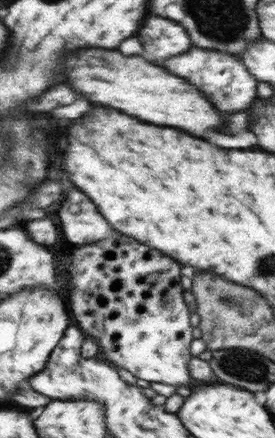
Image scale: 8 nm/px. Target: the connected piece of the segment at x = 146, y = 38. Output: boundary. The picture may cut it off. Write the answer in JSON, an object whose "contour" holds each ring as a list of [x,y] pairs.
{"contour":[[[162,16],[147,18],[143,30],[139,30],[139,38],[147,50],[157,54],[157,60],[183,54],[193,46],[189,32],[181,24]]]}

